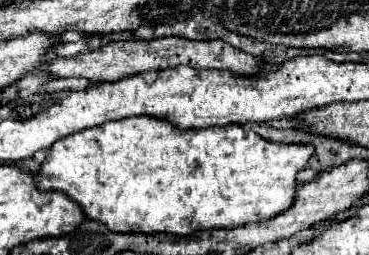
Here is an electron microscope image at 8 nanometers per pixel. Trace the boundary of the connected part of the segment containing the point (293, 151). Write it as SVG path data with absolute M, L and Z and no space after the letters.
M130 116L56 140L36 172L36 188L40 192L64 192L78 202L86 218L104 222L108 230L142 234L168 232L182 238L196 230L266 222L268 218L274 218L274 214L288 210L296 194L296 174L304 168L310 156L312 146L274 144L260 138L256 132L246 132L238 124L178 130L160 118Z

